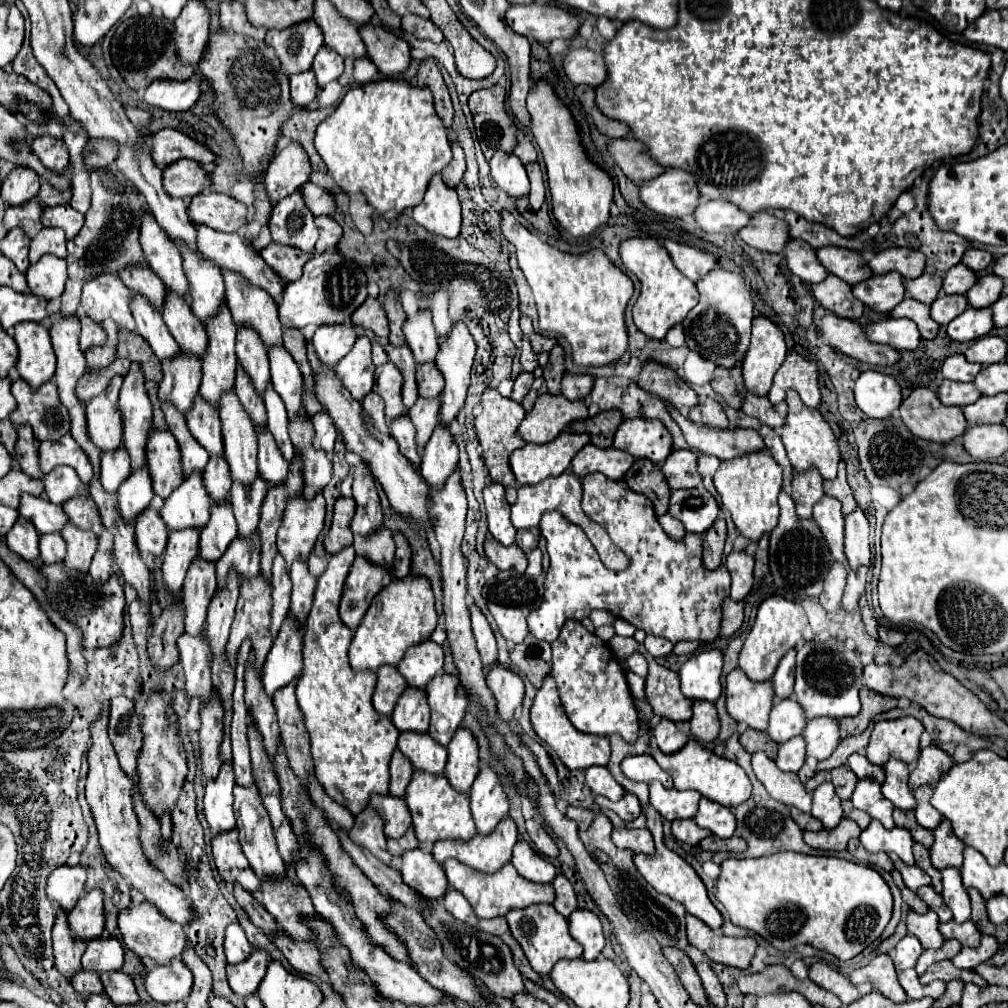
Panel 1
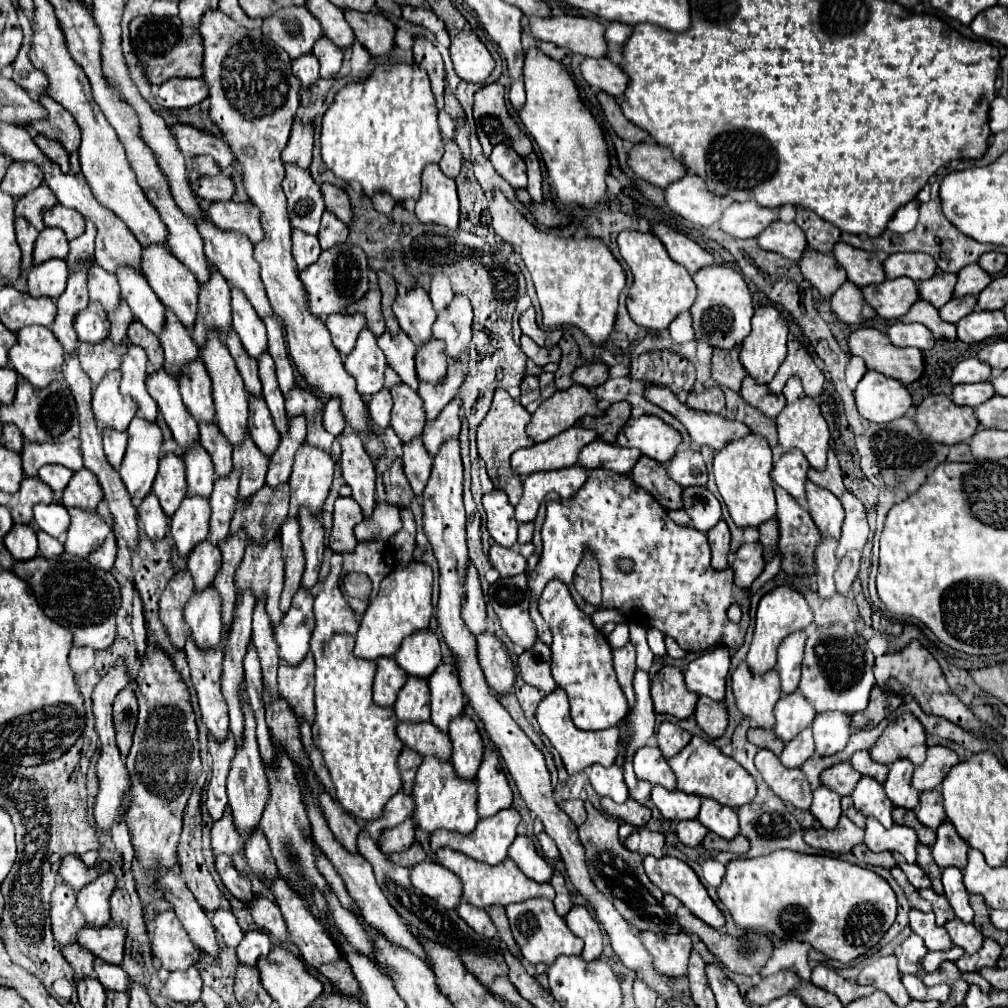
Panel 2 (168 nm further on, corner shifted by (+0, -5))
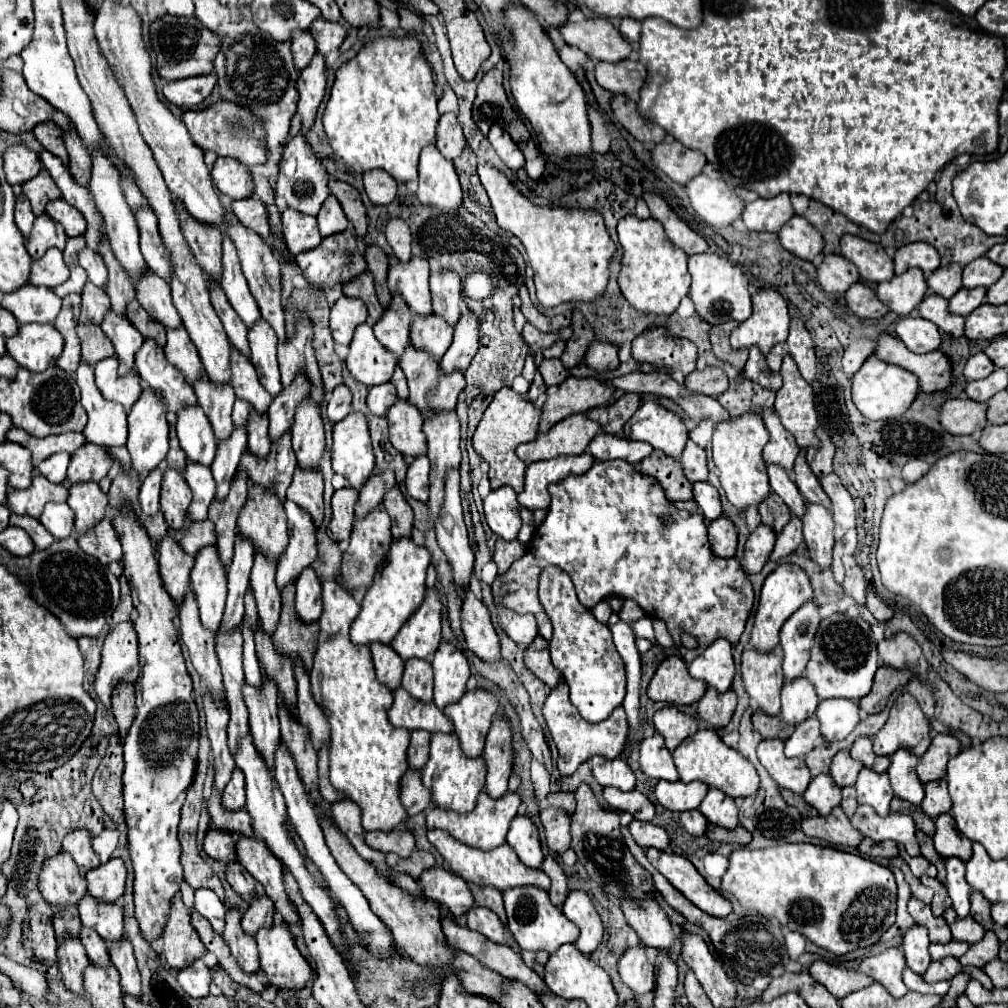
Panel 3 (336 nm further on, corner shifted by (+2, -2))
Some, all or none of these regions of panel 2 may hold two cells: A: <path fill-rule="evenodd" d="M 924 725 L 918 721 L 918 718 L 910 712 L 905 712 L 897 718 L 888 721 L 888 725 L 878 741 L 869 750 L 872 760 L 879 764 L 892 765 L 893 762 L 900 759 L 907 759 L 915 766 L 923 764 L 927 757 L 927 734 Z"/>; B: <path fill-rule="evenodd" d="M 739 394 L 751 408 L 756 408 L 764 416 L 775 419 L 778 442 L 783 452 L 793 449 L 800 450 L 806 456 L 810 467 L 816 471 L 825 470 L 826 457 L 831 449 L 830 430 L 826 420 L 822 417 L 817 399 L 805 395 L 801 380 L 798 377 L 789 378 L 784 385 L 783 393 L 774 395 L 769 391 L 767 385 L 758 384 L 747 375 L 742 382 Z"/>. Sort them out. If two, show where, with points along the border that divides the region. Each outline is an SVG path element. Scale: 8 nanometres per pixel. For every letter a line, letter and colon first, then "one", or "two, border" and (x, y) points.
A: one
B: two, border (783, 393), (784, 406), (776, 418)

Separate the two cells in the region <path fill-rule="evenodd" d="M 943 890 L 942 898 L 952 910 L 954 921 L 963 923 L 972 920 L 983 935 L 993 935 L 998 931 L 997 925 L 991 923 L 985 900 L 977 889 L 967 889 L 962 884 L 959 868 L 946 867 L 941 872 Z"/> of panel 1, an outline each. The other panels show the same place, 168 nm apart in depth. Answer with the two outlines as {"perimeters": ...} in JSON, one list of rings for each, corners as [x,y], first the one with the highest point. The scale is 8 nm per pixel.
{"perimeters":[[[[946,867],[941,872],[943,890],[942,898],[952,910],[954,921],[963,923],[971,920],[971,902],[968,892],[962,884],[962,878],[959,868]]],[[[967,889],[967,892],[971,902],[971,920],[974,925],[976,925],[981,934],[995,936],[998,927],[993,925],[988,917],[984,898],[982,898],[977,889]]]]}

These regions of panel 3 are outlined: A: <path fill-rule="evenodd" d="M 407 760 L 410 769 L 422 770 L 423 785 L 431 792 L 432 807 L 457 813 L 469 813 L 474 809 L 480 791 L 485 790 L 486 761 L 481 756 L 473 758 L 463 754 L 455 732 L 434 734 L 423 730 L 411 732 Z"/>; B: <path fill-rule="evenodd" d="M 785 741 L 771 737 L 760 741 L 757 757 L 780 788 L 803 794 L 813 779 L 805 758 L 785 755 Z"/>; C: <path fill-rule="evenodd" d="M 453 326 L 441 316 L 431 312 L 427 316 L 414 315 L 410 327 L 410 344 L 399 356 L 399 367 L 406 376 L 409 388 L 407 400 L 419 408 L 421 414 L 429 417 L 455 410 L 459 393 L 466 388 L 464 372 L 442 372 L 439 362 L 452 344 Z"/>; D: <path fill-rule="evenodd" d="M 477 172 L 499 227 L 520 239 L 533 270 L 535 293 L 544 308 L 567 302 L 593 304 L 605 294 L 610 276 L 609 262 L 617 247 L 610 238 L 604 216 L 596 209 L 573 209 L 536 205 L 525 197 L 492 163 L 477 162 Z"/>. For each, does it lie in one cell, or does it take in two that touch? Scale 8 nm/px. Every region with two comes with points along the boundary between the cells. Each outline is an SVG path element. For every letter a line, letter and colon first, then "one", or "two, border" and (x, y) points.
A: two, border (431, 734), (428, 756), (422, 770)
B: one
C: two, border (410, 343), (417, 348), (422, 348), (438, 362)
D: one

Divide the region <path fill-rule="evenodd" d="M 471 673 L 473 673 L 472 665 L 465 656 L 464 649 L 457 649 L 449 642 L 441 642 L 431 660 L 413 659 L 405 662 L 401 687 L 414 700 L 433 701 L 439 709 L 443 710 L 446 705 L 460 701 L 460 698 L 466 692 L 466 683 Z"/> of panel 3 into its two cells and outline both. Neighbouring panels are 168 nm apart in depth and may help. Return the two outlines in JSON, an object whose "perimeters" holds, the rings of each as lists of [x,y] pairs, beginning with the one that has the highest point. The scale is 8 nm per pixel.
{"perimeters":[[[[441,642],[431,658],[434,673],[433,702],[443,710],[446,705],[460,701],[466,692],[472,665],[464,649],[457,649],[449,642]]],[[[407,660],[405,662],[401,687],[414,700],[433,701],[434,673],[431,660]]]]}

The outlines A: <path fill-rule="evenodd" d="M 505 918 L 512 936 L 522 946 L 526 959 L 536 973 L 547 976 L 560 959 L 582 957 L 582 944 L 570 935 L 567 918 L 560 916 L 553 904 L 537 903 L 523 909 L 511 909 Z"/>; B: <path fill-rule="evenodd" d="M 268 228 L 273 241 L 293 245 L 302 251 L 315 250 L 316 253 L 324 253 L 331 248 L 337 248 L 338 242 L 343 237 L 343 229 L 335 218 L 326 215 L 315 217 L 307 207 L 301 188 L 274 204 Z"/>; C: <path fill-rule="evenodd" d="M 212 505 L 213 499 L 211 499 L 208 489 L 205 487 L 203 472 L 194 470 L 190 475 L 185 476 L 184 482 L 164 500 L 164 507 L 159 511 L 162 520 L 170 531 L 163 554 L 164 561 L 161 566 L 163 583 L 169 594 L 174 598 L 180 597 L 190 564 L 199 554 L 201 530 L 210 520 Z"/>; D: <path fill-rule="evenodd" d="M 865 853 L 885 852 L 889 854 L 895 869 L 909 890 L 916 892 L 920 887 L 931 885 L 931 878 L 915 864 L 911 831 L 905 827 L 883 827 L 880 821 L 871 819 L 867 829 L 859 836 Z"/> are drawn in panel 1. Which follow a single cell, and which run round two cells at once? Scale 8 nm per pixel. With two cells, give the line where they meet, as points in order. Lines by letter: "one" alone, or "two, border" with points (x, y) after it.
A: one
B: two, border (315, 217), (314, 224), (318, 230), (317, 239), (314, 243), (315, 249)
C: two, border (200, 530), (196, 526), (188, 526), (170, 531)
D: two, border (889, 854), (895, 852), (908, 864), (915, 864)

